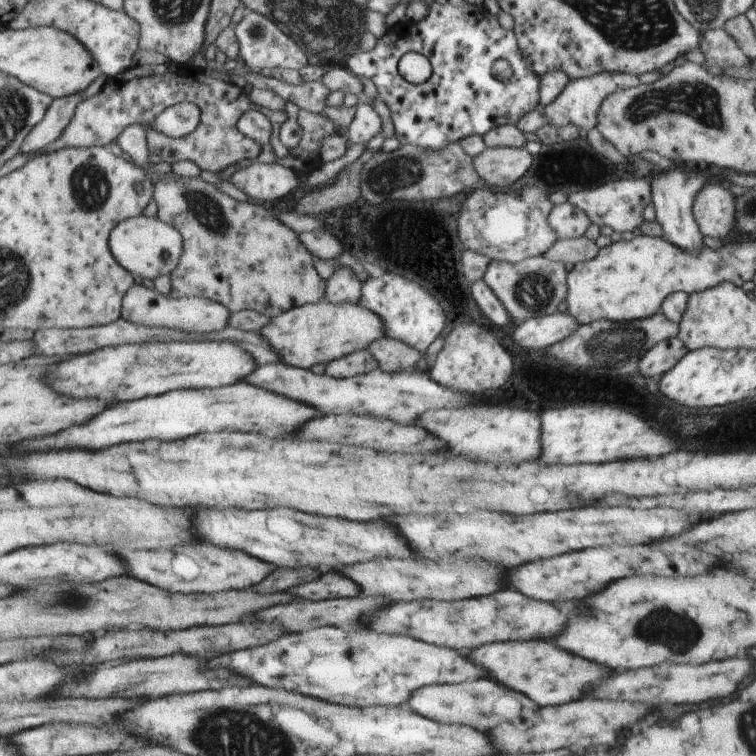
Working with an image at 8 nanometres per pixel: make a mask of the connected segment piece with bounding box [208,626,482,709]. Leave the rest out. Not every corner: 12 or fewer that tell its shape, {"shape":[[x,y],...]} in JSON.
{"shape":[[316,627],[210,660],[361,709],[482,678],[456,650]]}

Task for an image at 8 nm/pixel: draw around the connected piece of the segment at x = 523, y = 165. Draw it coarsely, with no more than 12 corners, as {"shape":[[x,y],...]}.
{"shape":[[486,148],[473,157],[478,176],[502,189],[520,180],[532,156]]}

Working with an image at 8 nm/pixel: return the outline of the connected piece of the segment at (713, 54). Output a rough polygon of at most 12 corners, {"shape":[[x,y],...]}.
{"shape":[[723,28],[699,44],[709,69],[751,66]]}

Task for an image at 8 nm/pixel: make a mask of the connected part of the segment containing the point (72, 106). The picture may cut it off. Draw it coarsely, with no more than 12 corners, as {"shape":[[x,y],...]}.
{"shape":[[102,74],[90,88],[60,97],[26,139],[22,154],[48,149],[65,133],[84,100],[102,91]]}

